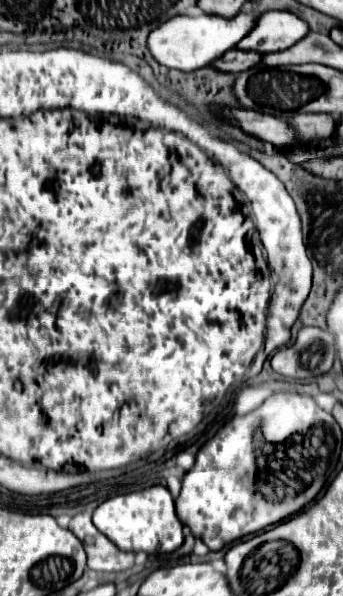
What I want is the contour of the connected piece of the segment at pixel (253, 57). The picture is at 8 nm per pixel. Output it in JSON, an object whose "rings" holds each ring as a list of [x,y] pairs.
{"rings":[[[232,49],[220,57],[220,61],[214,61],[212,65],[218,67],[220,71],[230,71],[230,73],[240,73],[246,71],[262,61],[262,55],[256,51],[242,51],[242,49]]]}

